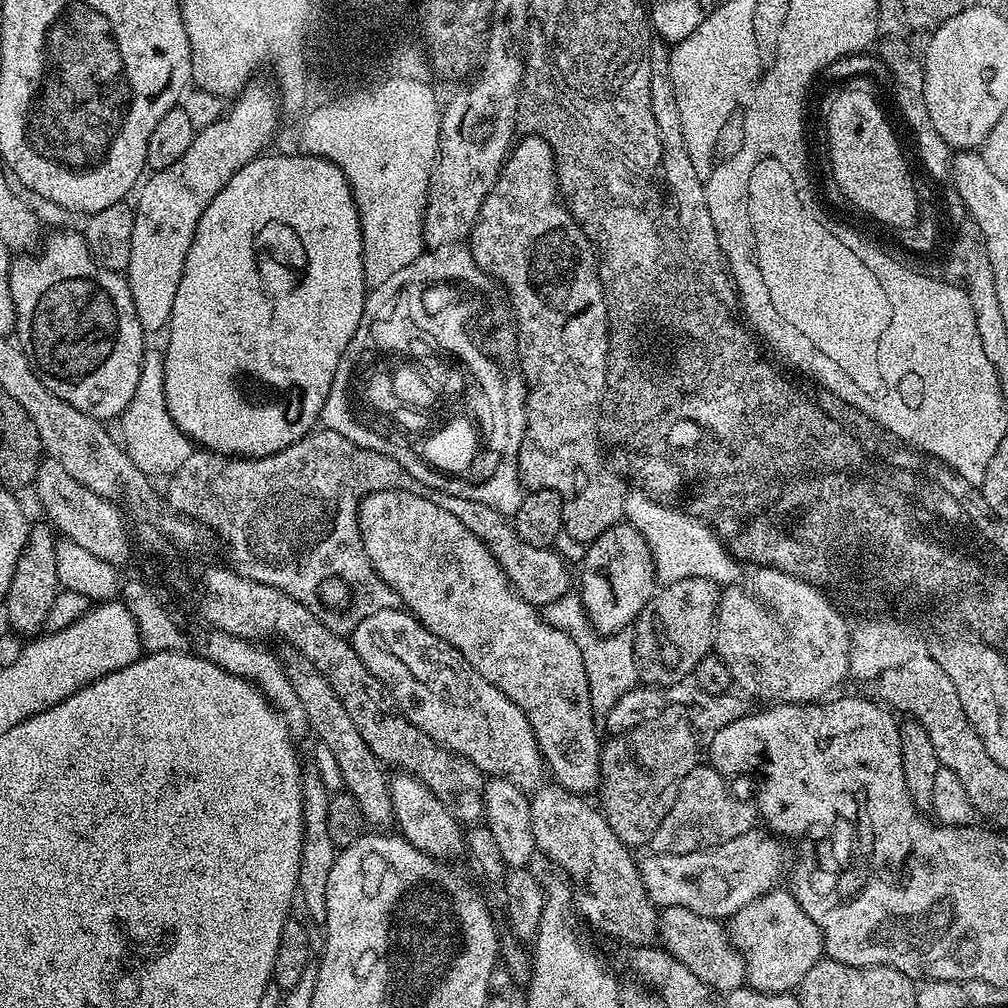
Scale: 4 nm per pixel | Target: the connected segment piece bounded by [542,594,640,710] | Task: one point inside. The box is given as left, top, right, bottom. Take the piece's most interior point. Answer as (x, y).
(611, 670)

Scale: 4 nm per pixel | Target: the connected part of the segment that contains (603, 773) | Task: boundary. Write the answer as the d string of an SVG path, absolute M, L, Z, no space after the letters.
M687 723L672 724L669 728L649 726L635 728L603 741L600 750L599 807L606 822L622 843L633 850L651 845L654 830L662 818L670 814L680 783L698 767L702 748L696 745L696 736Z

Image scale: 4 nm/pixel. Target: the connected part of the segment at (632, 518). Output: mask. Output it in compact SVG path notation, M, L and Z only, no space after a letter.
M629 491L624 498L624 520L633 524L638 530L638 534L642 534L642 538L646 538L646 546L650 546L650 554L654 558L657 585L682 582L682 578L710 578L710 582L727 586L741 579L741 565L736 557L724 547L724 541L716 535L715 531L707 523L697 519L695 515L687 516L684 512L671 512L670 509L655 504L646 493Z

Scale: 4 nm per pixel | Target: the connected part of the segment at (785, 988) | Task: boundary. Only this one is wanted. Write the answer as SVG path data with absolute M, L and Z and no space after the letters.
M773 887L762 898L742 906L726 924L728 939L744 955L744 978L747 987L759 992L791 993L799 989L806 970L825 955L824 939L810 914L798 906L791 891Z

